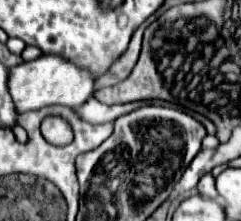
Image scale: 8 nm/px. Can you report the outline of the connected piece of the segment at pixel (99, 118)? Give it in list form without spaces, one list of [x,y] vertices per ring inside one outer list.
[[[90,98],[90,100],[86,100],[84,106],[76,108],[74,112],[90,124],[102,124],[102,122],[114,122],[116,118],[120,118],[126,112],[132,112],[134,108],[140,108],[140,106],[144,106],[144,104],[142,102],[130,102],[130,104],[120,104],[120,106],[108,106],[108,104],[98,102],[96,98]]]

